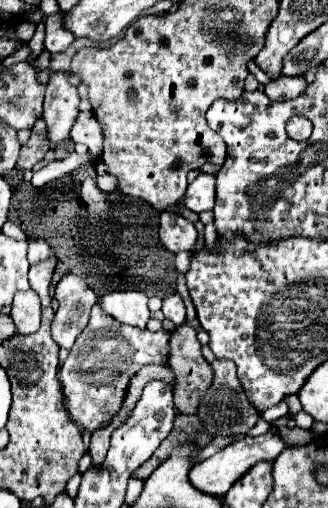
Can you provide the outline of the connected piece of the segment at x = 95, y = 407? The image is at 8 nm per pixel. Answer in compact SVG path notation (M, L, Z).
M96 302L96 306L92 308L88 326L76 338L76 344L72 346L64 364L60 366L64 404L66 404L66 410L70 412L72 420L76 424L80 424L82 428L88 428L90 432L100 428L104 422L108 422L112 418L114 412L118 412L120 402L122 402L124 392L126 392L126 384L140 370L140 366L160 364L164 360L164 356L168 356L168 332L164 332L164 330L162 332L150 332L150 330L140 330L138 327L116 322L112 316L102 312L102 306Z

